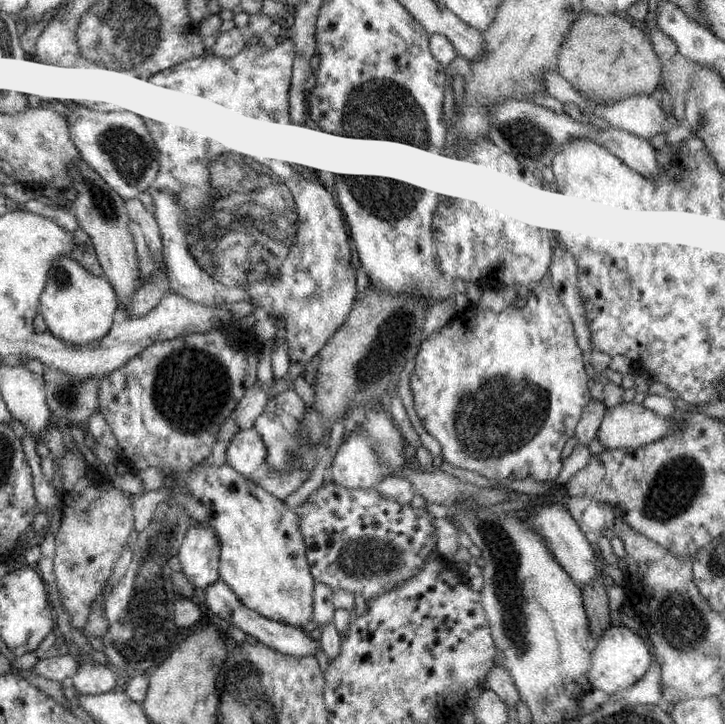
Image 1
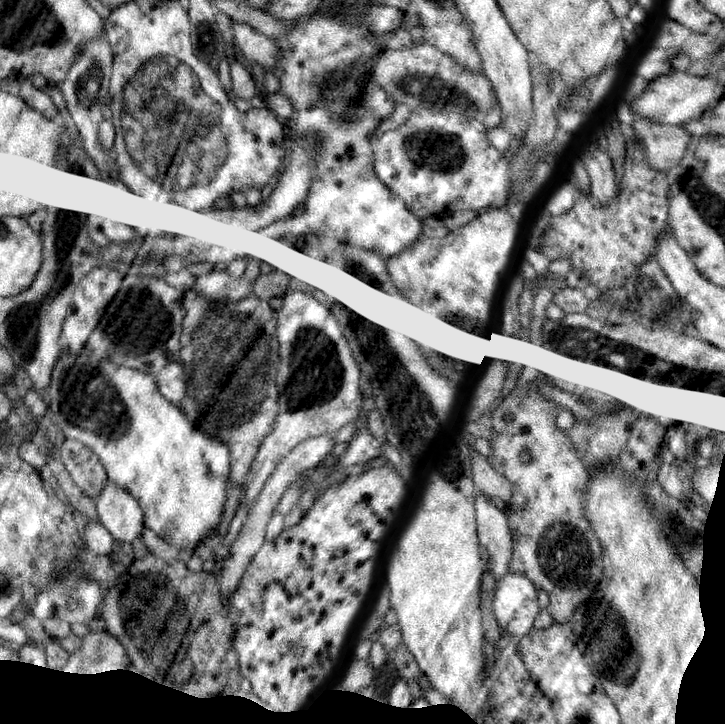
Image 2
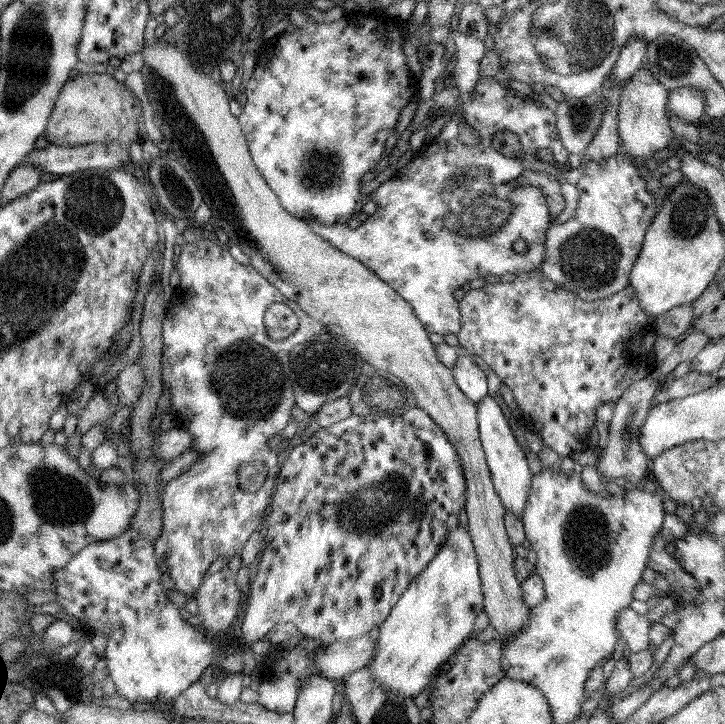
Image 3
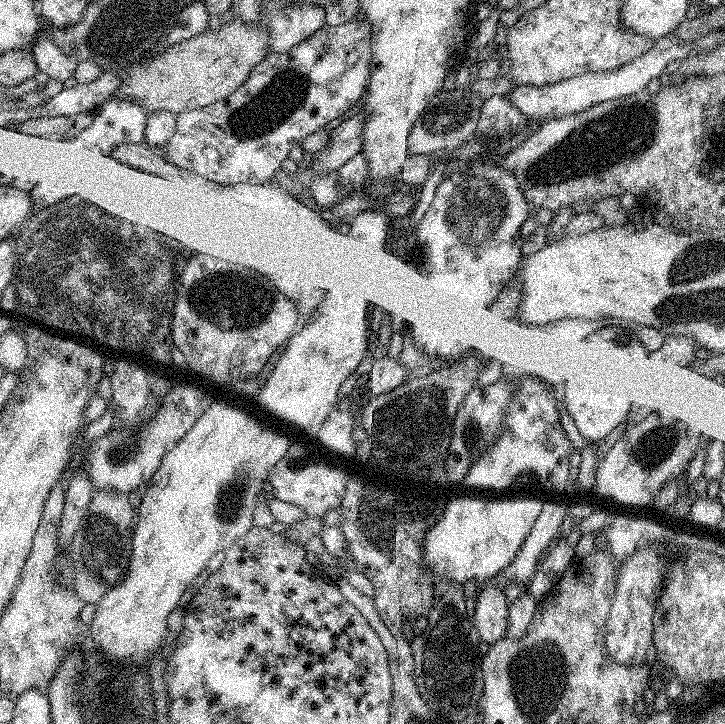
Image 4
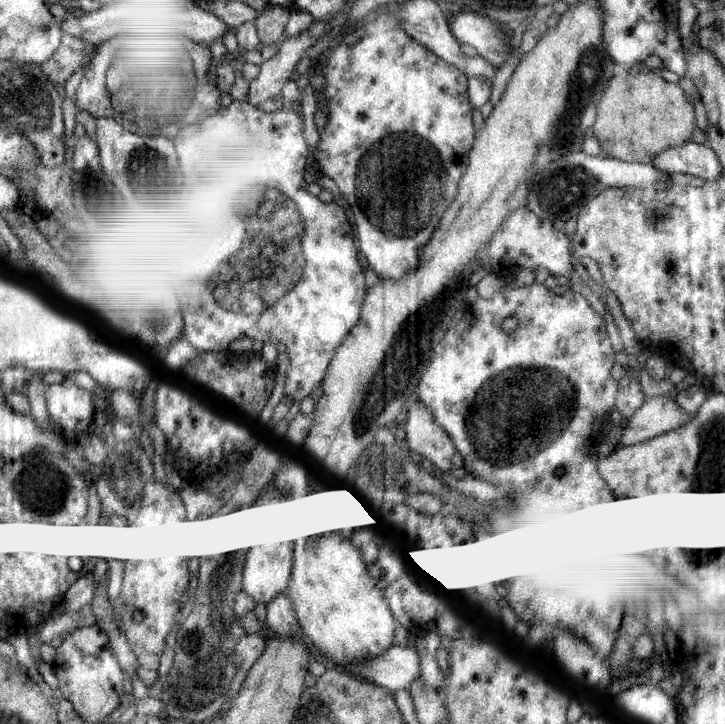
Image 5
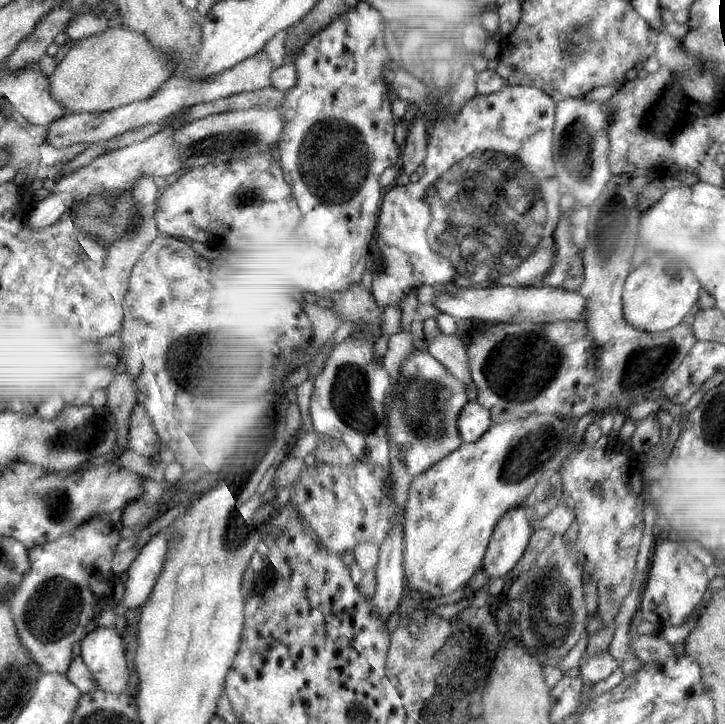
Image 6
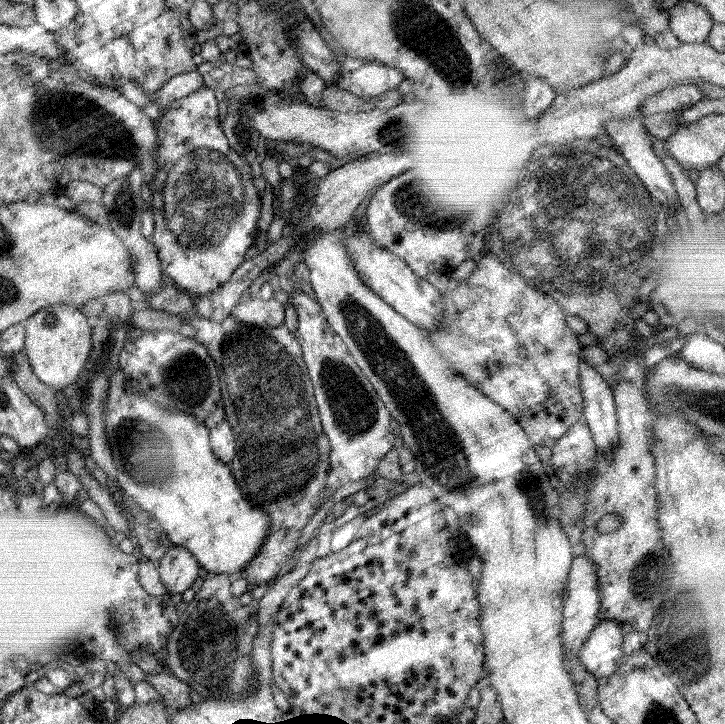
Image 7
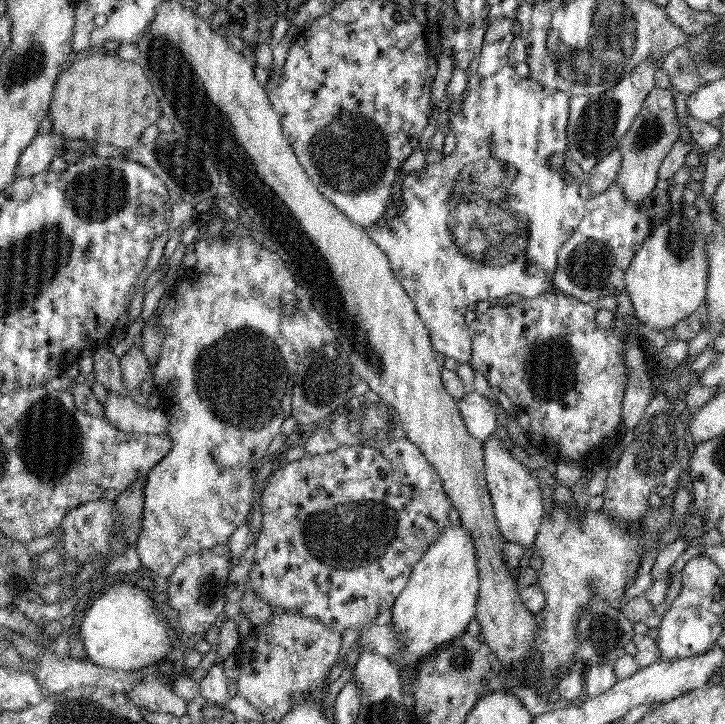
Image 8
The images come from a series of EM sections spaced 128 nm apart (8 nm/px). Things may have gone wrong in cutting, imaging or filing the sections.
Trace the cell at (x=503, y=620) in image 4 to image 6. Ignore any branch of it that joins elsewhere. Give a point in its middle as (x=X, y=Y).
(x=510, y=536)

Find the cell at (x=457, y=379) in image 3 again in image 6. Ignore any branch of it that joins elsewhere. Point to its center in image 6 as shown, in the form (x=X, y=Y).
(x=473, y=421)

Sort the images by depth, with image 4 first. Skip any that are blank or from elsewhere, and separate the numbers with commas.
4, 7, 2, 6, 1, 5, 8, 3

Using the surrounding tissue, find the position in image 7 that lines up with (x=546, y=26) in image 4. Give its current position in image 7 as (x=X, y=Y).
(x=160, y=22)

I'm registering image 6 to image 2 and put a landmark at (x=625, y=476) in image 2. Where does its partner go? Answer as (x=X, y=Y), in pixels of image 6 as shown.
(x=4, y=531)

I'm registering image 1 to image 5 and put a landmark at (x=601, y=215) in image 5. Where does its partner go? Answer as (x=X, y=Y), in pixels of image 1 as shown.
(x=576, y=178)

